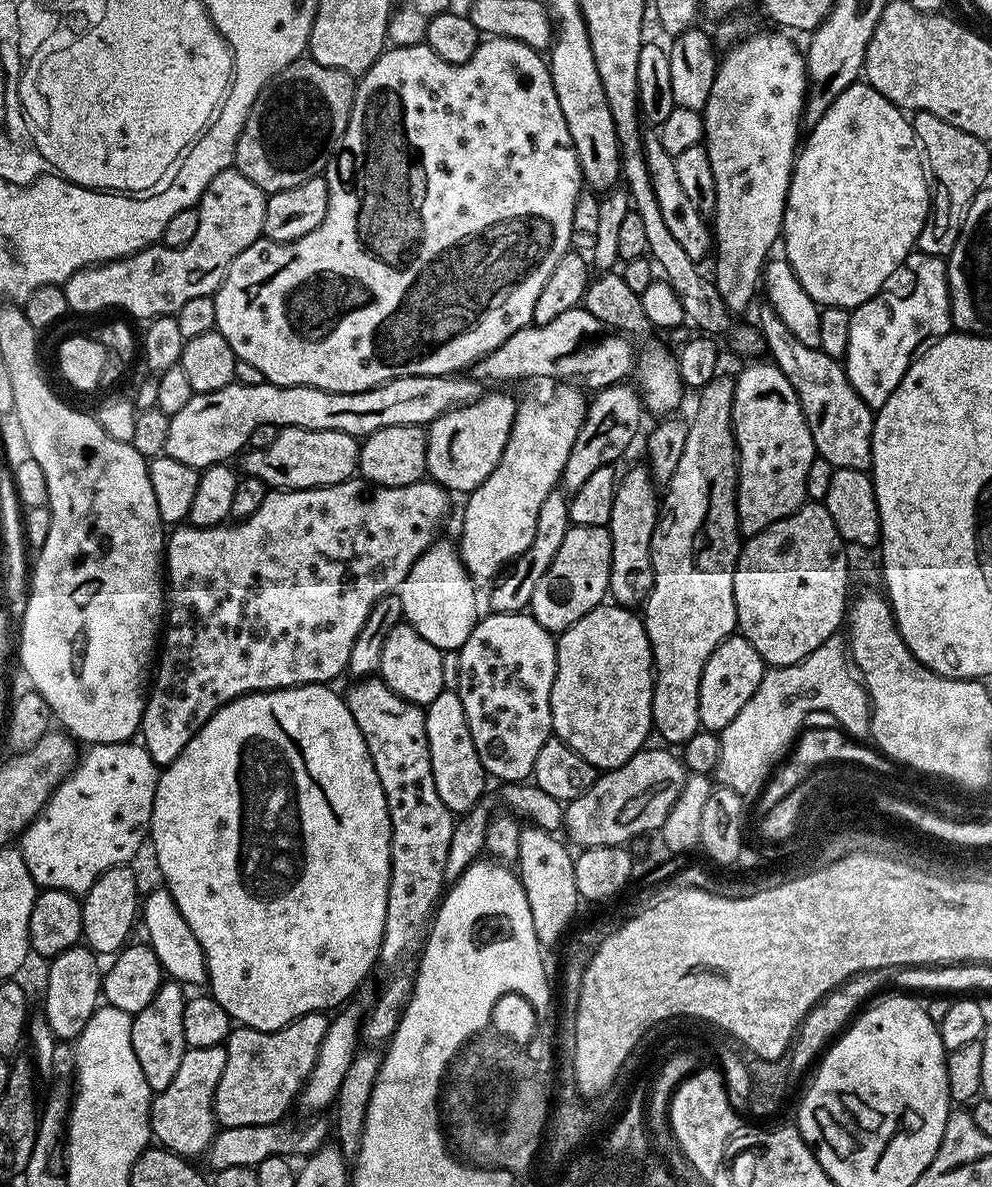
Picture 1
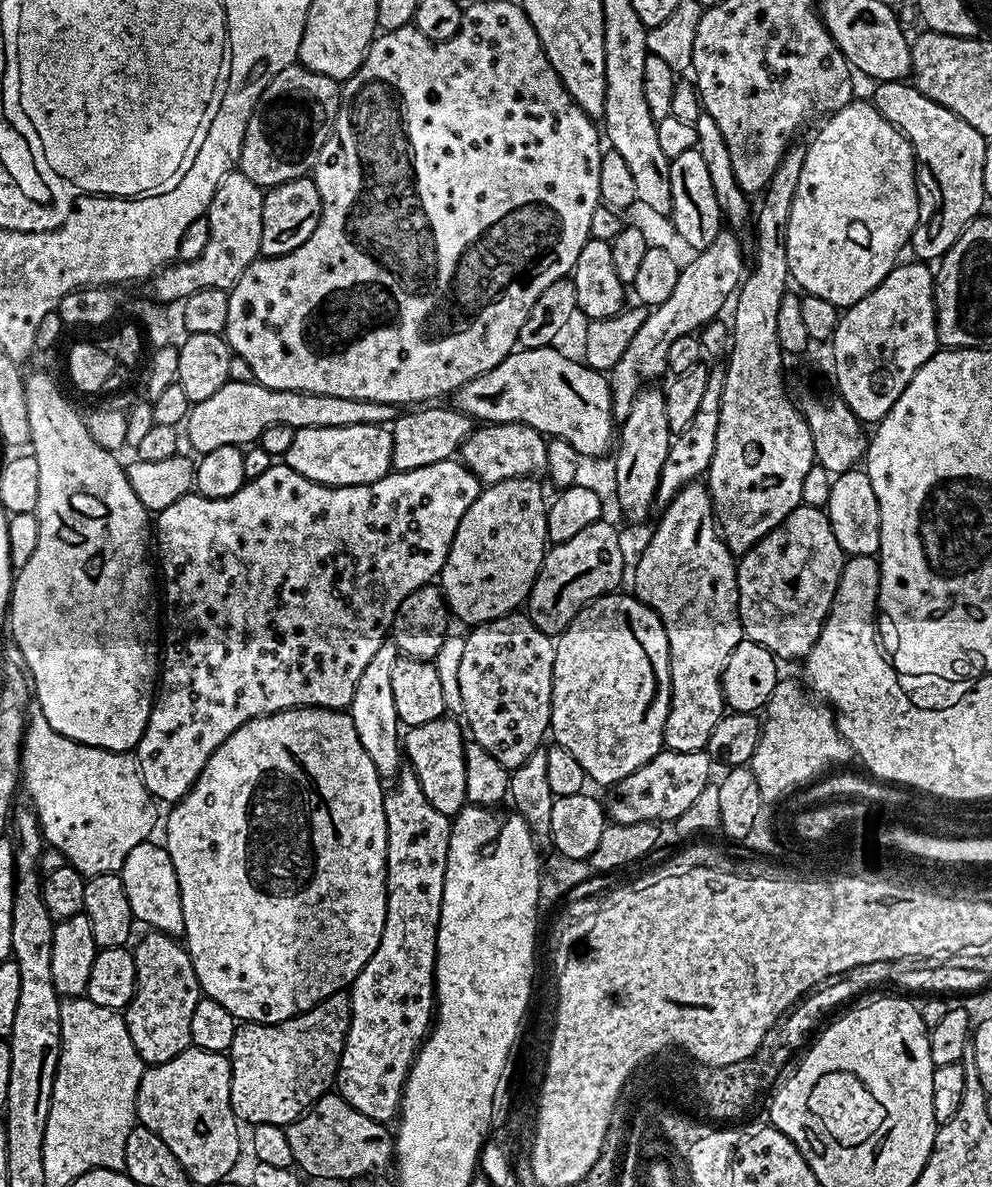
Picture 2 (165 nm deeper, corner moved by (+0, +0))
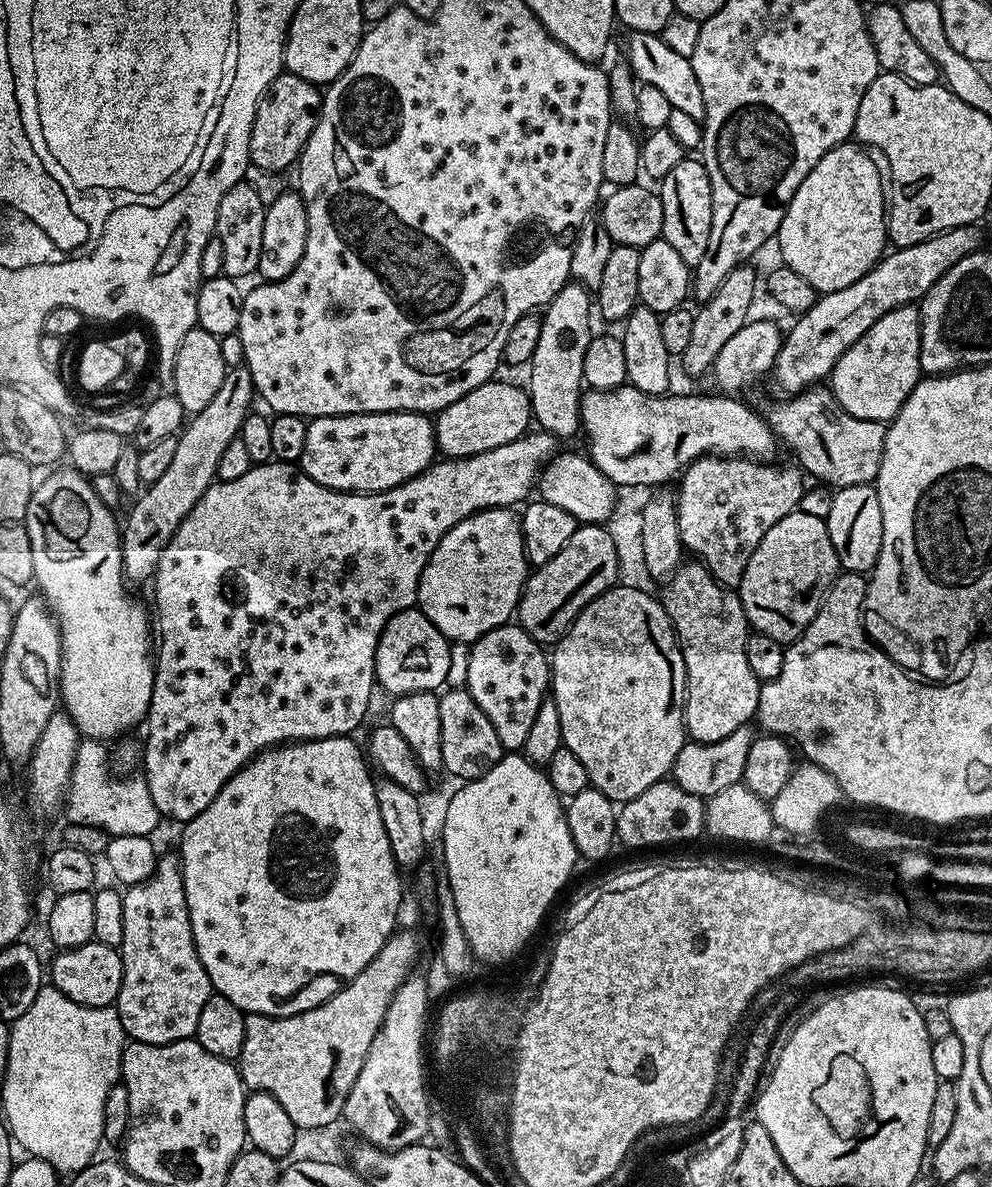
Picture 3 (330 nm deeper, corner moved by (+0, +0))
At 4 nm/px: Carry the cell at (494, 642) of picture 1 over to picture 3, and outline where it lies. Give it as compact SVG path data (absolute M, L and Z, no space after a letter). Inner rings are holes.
M509 622L500 628L490 630L484 636L479 636L471 645L464 682L474 702L482 706L482 714L490 718L490 726L494 726L498 734L498 742L502 742L506 750L520 750L530 734L530 725L538 714L538 706L542 706L550 692L550 656L519 623Z

